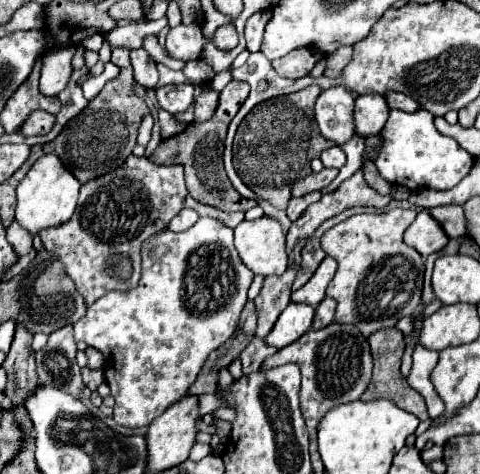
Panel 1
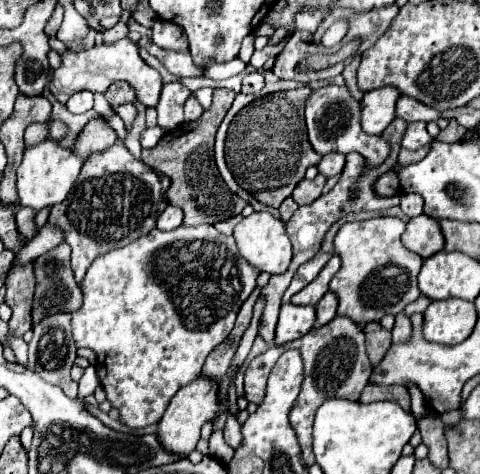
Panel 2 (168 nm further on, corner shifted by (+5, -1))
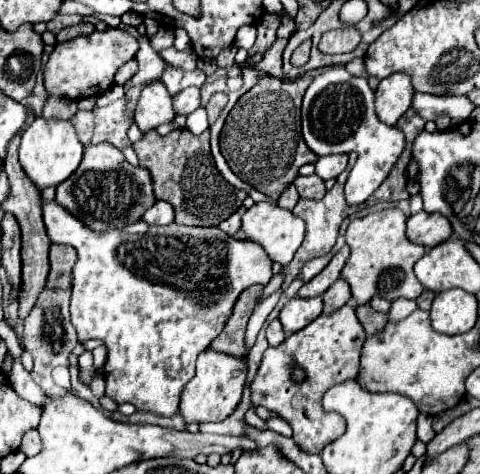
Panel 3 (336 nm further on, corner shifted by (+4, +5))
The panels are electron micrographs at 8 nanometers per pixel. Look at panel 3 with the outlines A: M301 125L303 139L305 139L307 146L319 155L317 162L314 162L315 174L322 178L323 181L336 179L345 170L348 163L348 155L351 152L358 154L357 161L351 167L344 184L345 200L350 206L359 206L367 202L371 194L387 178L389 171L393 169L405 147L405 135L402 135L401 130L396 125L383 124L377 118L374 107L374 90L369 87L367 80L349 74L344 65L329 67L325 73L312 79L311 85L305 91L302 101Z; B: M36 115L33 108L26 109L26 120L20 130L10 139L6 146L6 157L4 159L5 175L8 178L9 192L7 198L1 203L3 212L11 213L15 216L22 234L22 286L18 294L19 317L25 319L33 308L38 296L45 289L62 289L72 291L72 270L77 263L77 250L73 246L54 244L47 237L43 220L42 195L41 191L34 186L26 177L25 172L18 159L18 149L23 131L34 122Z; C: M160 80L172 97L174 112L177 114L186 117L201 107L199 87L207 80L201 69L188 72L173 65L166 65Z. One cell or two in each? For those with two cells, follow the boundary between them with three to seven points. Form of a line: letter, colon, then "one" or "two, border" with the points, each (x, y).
A: two, border (348, 154), (340, 152), (319, 157)
B: two, border (52, 243), (47, 255), (49, 269), (45, 278), (45, 286)
C: two, border (198, 87), (189, 86), (171, 96)

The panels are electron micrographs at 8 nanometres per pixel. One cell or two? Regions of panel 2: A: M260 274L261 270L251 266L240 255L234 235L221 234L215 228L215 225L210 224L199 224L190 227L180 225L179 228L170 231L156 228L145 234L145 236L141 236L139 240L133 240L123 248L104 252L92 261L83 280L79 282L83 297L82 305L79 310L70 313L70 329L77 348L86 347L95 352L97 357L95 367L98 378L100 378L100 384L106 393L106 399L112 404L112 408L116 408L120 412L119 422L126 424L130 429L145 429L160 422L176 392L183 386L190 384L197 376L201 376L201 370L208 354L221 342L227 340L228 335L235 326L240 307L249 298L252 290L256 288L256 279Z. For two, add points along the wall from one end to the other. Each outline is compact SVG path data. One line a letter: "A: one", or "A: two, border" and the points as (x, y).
A: one

